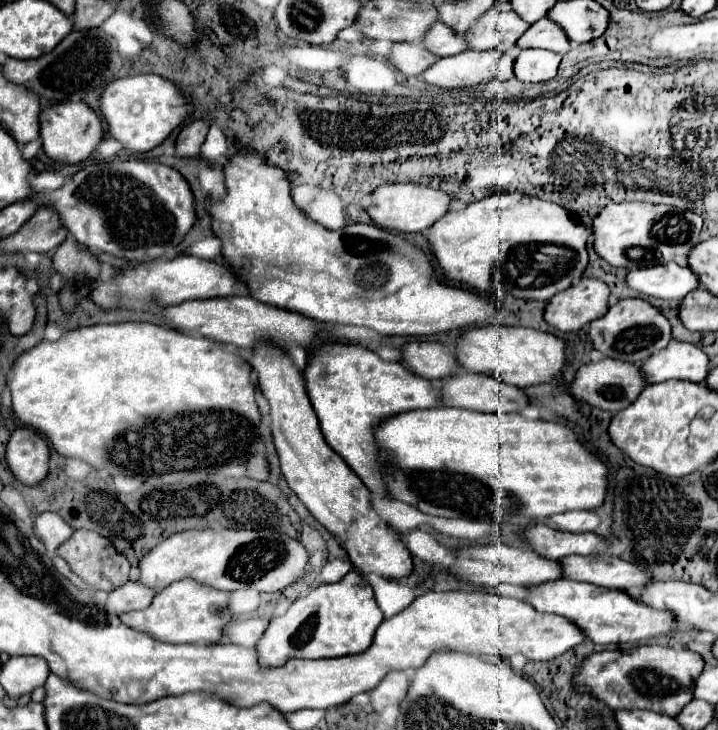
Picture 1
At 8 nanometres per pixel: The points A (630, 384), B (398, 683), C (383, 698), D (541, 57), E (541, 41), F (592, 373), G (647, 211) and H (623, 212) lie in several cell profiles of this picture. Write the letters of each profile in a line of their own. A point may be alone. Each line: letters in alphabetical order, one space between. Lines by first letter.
A F
B C
D
E
G H

